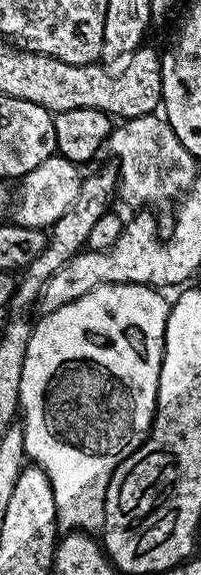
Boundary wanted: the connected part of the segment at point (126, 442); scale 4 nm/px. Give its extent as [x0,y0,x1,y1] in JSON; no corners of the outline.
[17,282,170,532]

